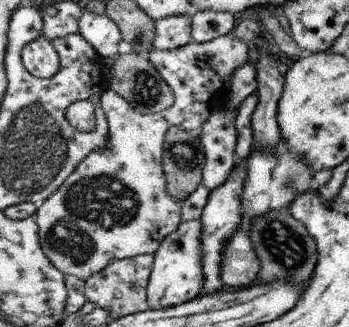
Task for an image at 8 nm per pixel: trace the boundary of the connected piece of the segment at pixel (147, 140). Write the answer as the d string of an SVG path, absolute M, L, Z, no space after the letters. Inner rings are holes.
M111 88L102 95L102 109L110 124L110 147L87 155L66 182L49 199L38 204L34 214L43 252L64 275L83 280L105 270L114 260L154 254L182 222L182 202L175 200L166 188L162 165L165 134L170 130L166 117L162 113L137 112Z

